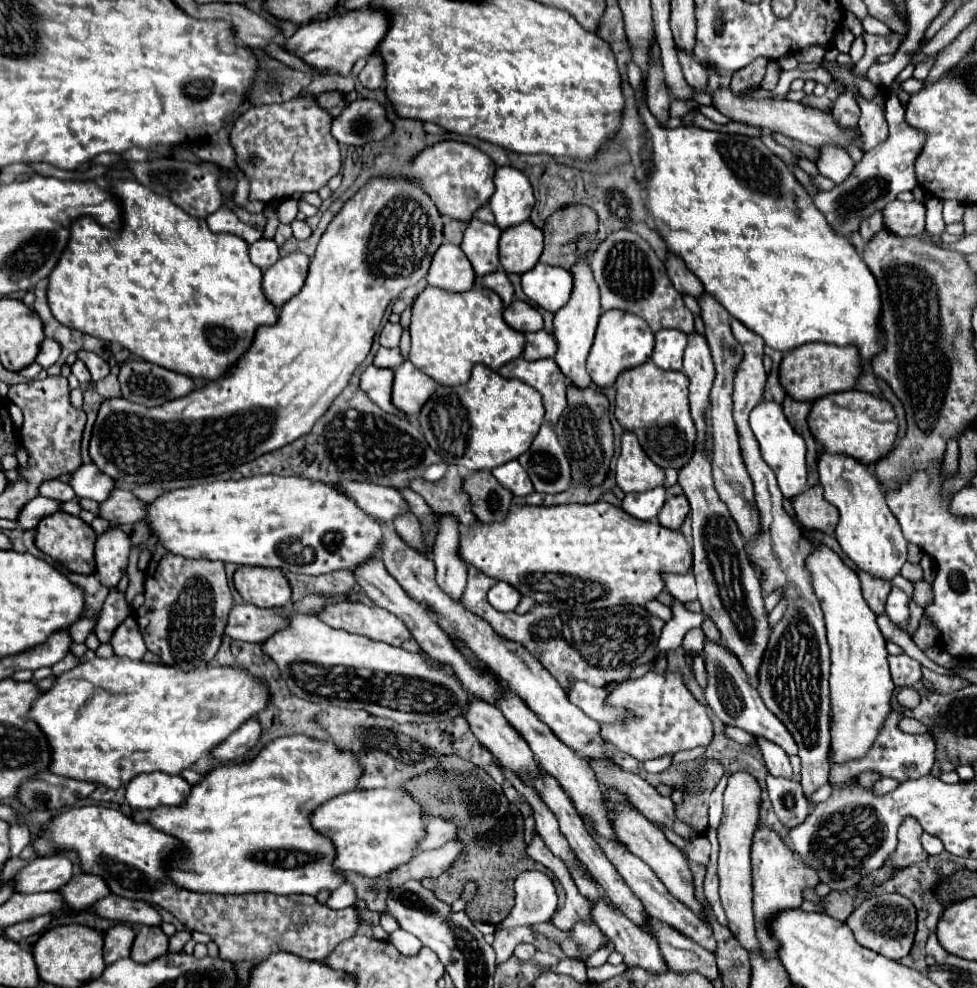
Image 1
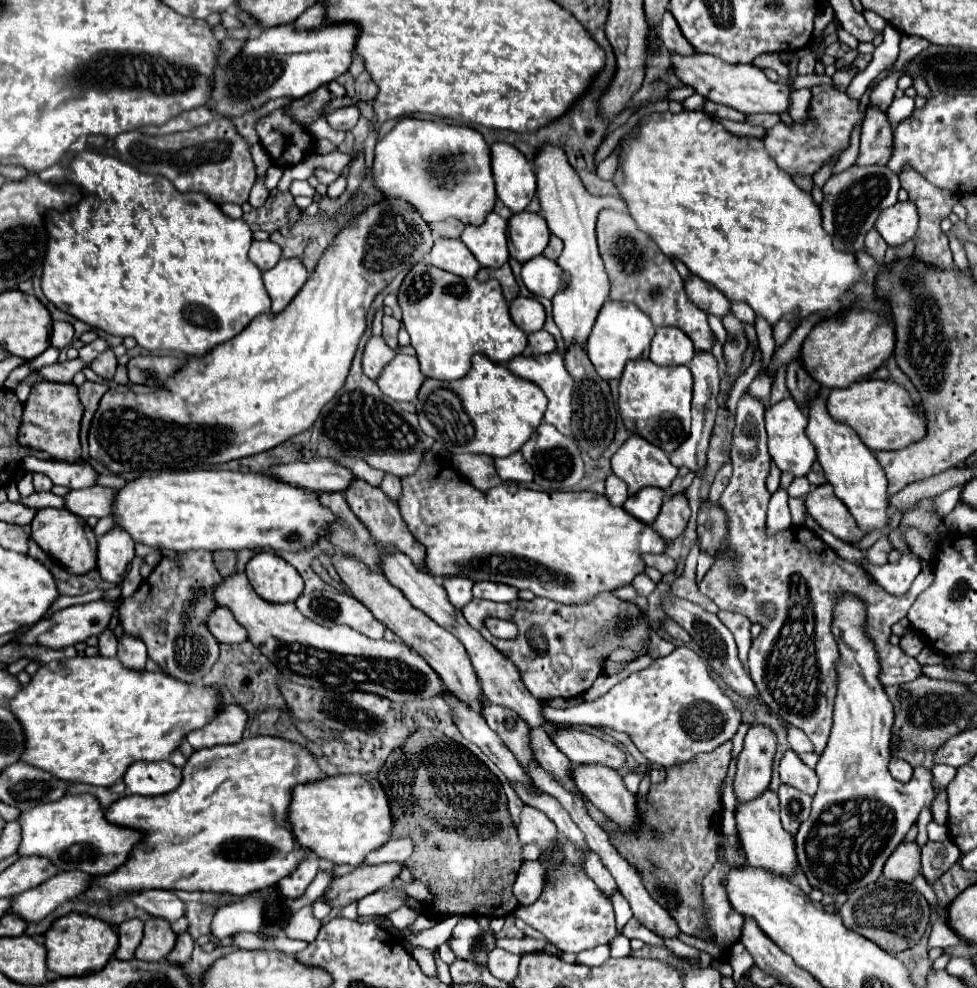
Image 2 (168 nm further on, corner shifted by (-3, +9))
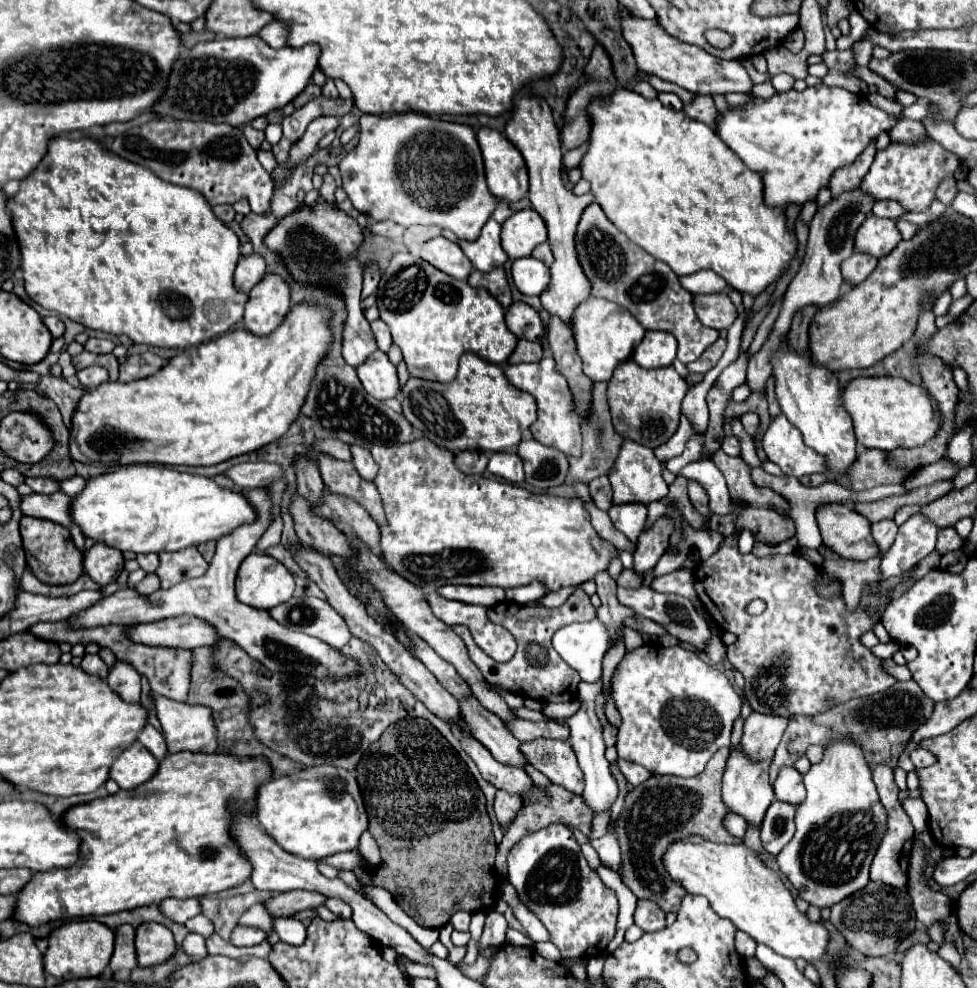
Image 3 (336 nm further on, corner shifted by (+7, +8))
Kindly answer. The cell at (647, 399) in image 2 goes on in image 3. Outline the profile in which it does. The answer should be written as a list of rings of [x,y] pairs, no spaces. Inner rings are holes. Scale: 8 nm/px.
[[[633,359],[619,363],[609,381],[609,387],[607,387],[609,411],[613,417],[615,431],[623,439],[637,441],[651,449],[667,443],[669,437],[679,427],[681,401],[683,401],[687,389],[689,389],[687,381],[673,367],[643,369]]]

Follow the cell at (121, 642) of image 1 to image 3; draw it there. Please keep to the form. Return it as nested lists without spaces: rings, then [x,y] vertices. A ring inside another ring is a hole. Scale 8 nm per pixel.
[[[115,661],[115,665],[109,669],[107,675],[109,687],[117,691],[125,701],[129,703],[139,703],[139,673],[133,665],[127,665],[125,661]]]

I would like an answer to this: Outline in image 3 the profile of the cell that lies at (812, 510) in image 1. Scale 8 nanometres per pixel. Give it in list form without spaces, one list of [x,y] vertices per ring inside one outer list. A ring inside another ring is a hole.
[[[825,503],[815,513],[821,529],[823,545],[837,555],[855,561],[867,561],[879,555],[879,549],[871,537],[871,523],[855,509],[841,503]]]

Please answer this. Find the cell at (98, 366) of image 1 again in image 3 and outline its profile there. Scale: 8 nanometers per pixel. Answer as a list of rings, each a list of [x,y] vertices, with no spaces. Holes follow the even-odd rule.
[[[93,365],[93,367],[77,371],[77,377],[79,377],[79,381],[81,381],[81,385],[85,389],[95,389],[97,385],[101,385],[101,383],[105,383],[109,379],[109,373],[107,373],[105,367]]]

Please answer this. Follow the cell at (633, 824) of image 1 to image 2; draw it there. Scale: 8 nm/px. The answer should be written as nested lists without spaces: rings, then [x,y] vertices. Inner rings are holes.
[[[575,764],[571,778],[577,790],[617,826],[633,828],[633,820],[637,820],[637,812],[633,812],[635,794],[623,786],[621,776],[613,768],[603,764]]]

